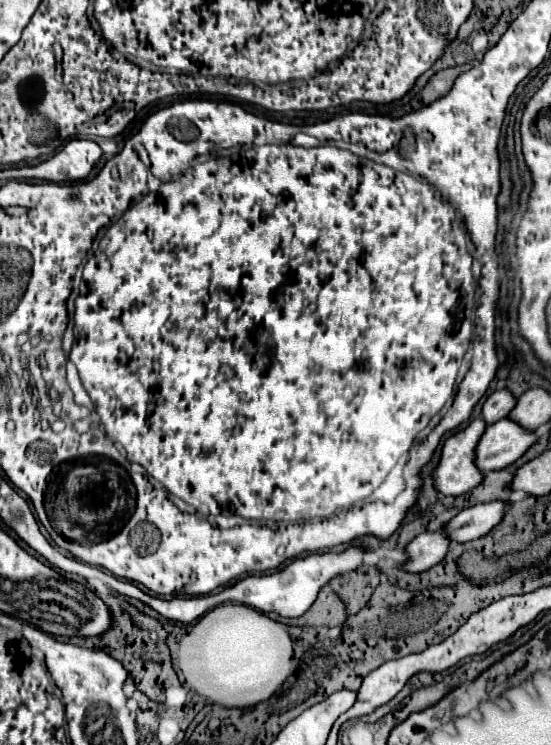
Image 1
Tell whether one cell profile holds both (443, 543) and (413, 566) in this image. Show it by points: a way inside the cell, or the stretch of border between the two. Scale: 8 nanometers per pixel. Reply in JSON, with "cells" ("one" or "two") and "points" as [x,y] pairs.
{"cells":"one","points":[[430,557]]}

